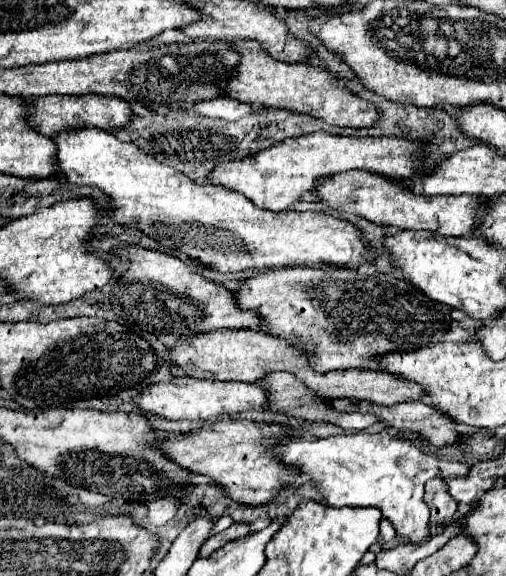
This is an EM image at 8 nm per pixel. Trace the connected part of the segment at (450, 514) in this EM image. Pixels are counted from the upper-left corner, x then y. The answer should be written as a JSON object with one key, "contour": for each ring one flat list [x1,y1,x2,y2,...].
{"contour":[[433,478,425,484,425,496,423,502,431,510,431,534,439,534,445,530,445,526,455,518,457,514,457,502,449,496,447,484,441,478]]}

